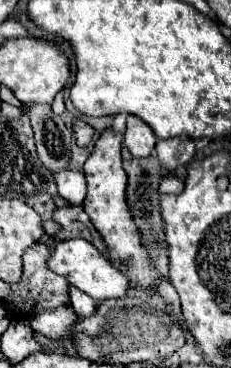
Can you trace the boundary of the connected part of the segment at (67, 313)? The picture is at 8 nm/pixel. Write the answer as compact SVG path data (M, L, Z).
M61 305L57 309L51 311L41 311L41 313L33 313L29 321L31 329L37 333L43 333L51 339L63 339L67 335L67 331L71 329L73 321L75 321L75 311L71 305Z

